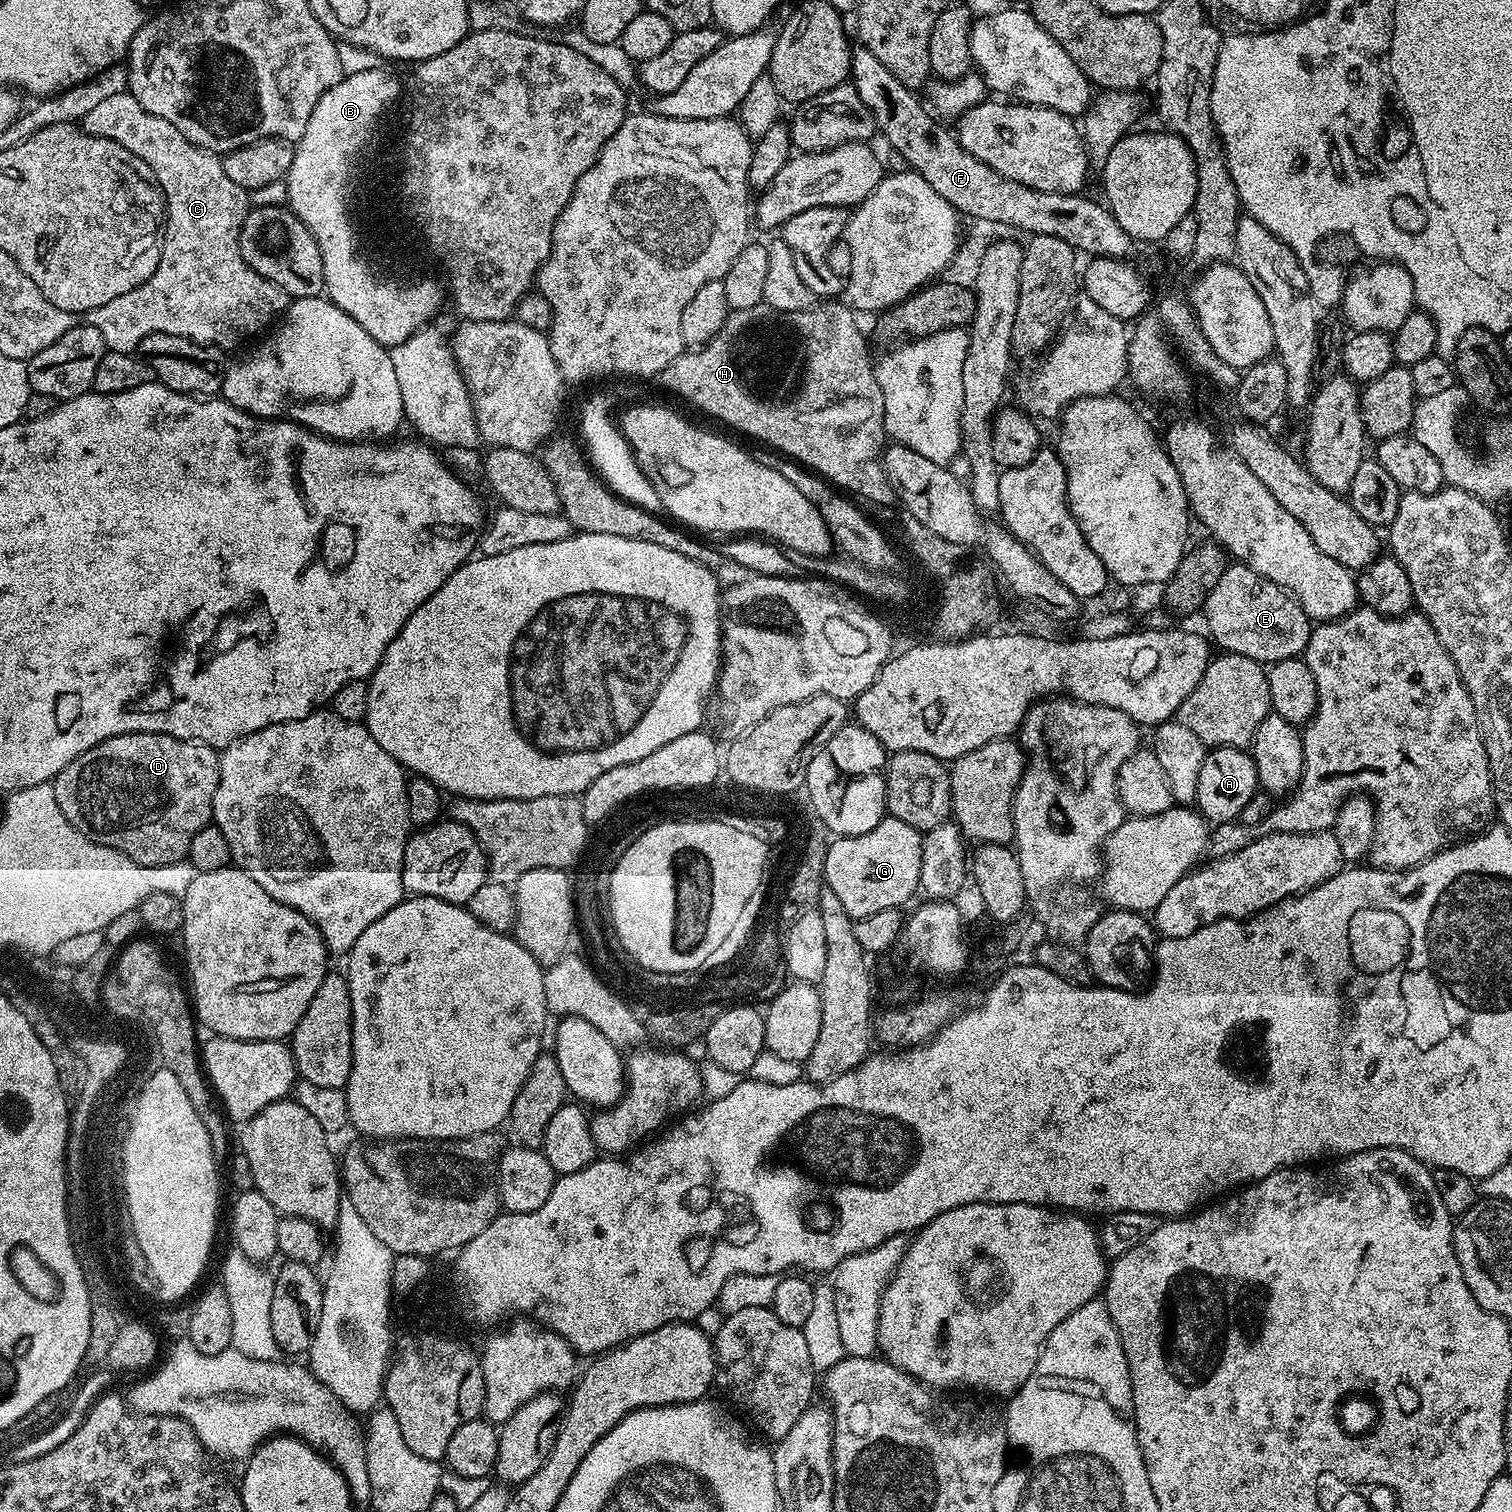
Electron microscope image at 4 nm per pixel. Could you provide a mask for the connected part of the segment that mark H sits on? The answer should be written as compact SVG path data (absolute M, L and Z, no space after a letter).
M816 302L812 307L797 312L779 312L764 304L759 304L746 310L729 311L726 322L708 344L701 344L695 350L685 350L666 370L661 372L658 380L662 382L676 396L689 400L696 408L701 408L708 416L717 416L724 424L761 440L761 445L783 454L787 459L811 470L815 475L823 478L829 485L851 494L861 496L864 500L873 500L876 504L893 503L894 493L888 475L884 472L882 453L886 447L886 433L884 430L884 399L882 390L878 386L874 360L868 357L868 344L856 325L857 313L844 302Z

